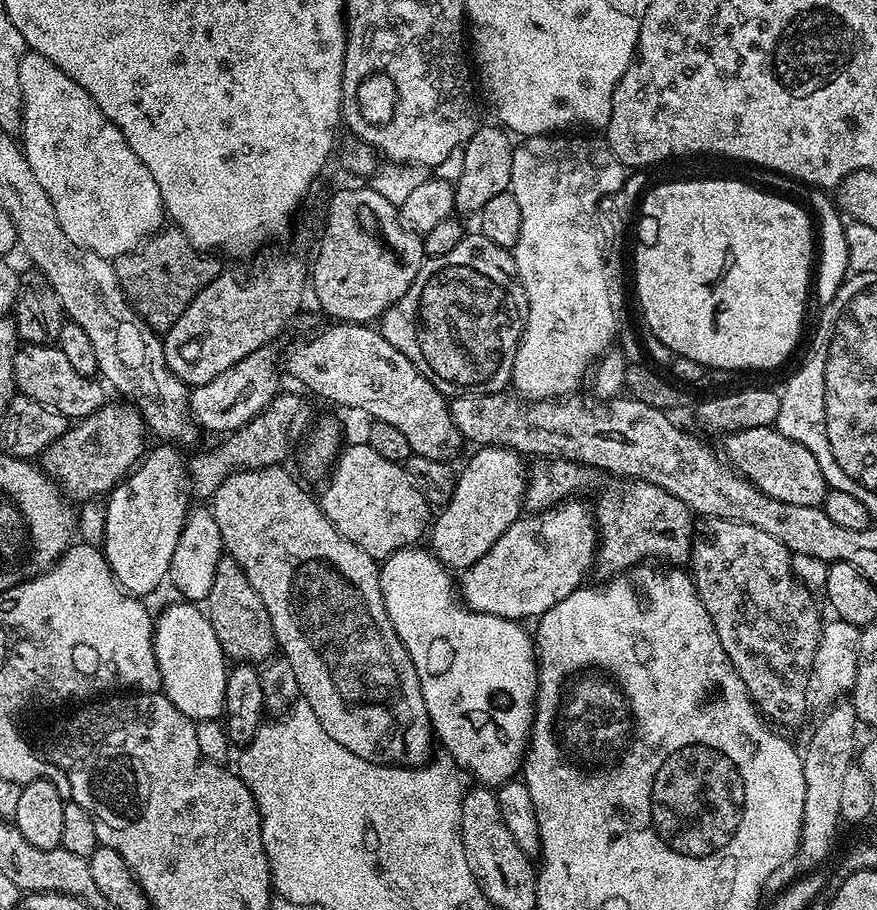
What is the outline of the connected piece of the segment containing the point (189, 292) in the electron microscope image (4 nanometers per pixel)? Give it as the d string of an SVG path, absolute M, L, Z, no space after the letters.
M175 226L161 227L156 235L149 236L139 248L117 256L114 260L116 273L118 274L118 282L122 286L126 298L131 302L137 314L140 315L140 317L152 327L153 332L157 334L168 332L172 328L170 326L170 320L178 322L178 318L182 318L186 306L190 306L190 302L194 302L196 295L199 294L214 277L220 275L222 265L220 265L219 262L221 263L215 255L202 252L192 245L186 238L186 234L183 230Z

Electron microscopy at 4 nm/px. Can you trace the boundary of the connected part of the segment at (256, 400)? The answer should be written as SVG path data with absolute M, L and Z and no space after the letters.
M275 347L259 348L246 358L234 362L230 370L222 370L218 378L210 378L210 382L195 385L188 398L188 407L192 419L201 429L208 432L229 434L246 426L256 415L263 411L278 393L280 376L276 373Z

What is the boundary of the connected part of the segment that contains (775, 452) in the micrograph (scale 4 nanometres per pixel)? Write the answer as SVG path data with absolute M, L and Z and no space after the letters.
M774 426L730 432L723 440L723 459L759 492L764 492L770 498L786 502L790 506L819 508L823 505L824 496L829 492L828 483L824 481L818 458L814 458L814 454L810 454L806 446L786 438L786 434L782 434Z

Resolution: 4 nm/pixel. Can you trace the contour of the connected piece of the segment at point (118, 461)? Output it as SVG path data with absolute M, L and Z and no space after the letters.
M105 403L94 415L73 423L68 431L62 434L62 438L54 441L39 457L39 467L44 469L50 479L56 481L69 501L92 500L100 495L103 497L111 492L145 455L144 417L135 407L120 404Z

